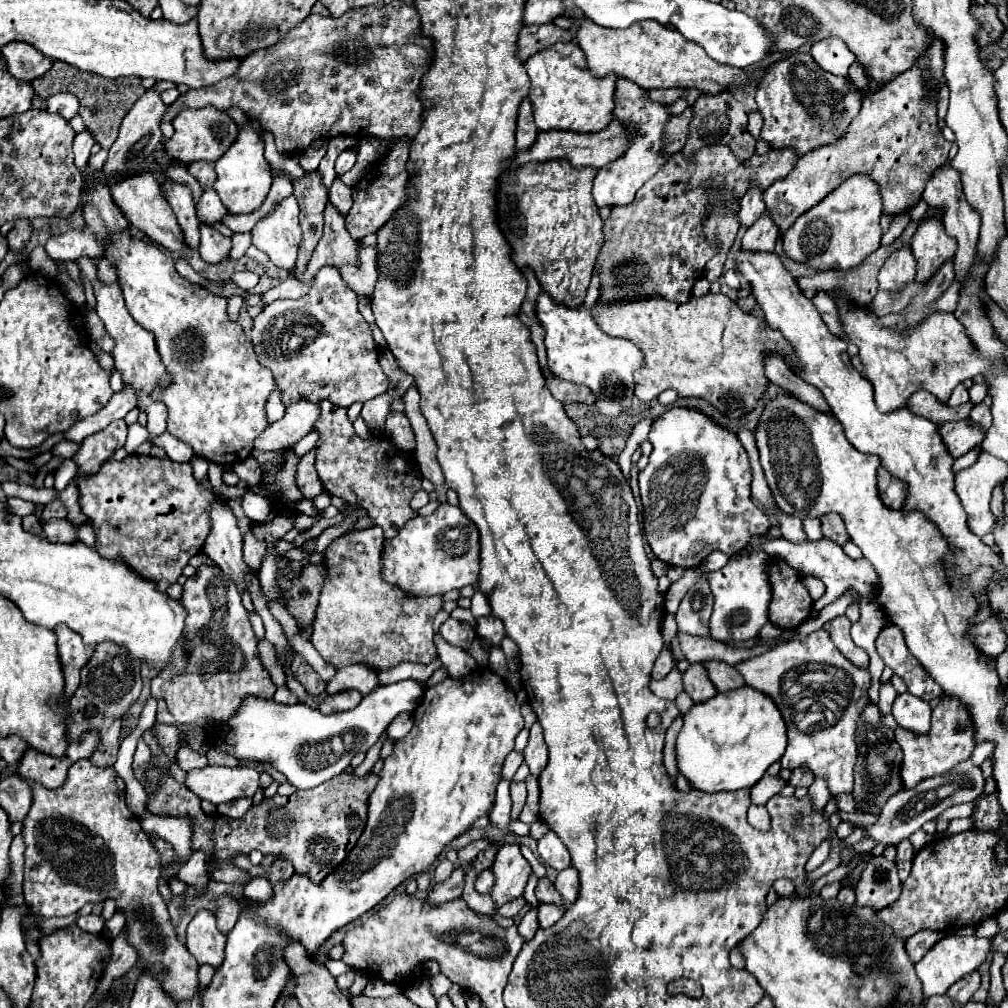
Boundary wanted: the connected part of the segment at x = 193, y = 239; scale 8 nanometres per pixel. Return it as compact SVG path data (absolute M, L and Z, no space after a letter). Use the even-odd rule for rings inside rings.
M171 178L161 180L161 188L165 192L167 202L173 208L173 214L183 230L183 240L191 250L199 248L199 226L201 222L197 220L195 214L195 204L191 198L191 190L183 184L175 184Z

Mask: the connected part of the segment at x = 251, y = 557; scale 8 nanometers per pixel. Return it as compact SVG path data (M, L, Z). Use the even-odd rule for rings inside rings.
M247 532L243 536L243 556L245 556L245 562L249 564L249 568L255 568L255 572L259 572L261 568L261 560L265 556L265 540L259 540L253 536L253 532Z

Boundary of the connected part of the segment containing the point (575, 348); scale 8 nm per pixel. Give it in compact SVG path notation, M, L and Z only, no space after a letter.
M541 292L537 300L537 318L547 332L545 346L549 368L557 378L587 386L597 398L599 412L611 420L617 420L621 412L631 408L635 390L633 372L645 366L645 356L637 344L621 338L611 338L597 326L591 310L585 306L573 310L555 304L547 292Z

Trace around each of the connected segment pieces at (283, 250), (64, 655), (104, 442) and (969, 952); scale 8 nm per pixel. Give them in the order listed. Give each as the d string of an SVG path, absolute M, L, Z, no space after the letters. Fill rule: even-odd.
M289 196L253 228L253 244L269 254L277 268L287 272L295 270L297 252L301 246L301 228L297 216L297 200L295 196Z
M59 624L53 632L57 634L59 662L61 662L63 676L65 676L65 700L69 700L79 686L79 672L89 662L95 646L83 644L81 636L65 628L65 624Z
M115 420L113 424L109 424L109 428L85 438L81 442L81 448L73 456L73 462L79 466L77 476L93 476L93 472L99 472L101 464L107 462L117 448L125 446L125 438L125 420Z
M945 936L941 938L925 956L921 962L915 964L917 976L923 982L923 994L925 998L935 994L945 994L949 986L953 986L961 976L977 970L989 952L989 940L977 938L977 936Z

